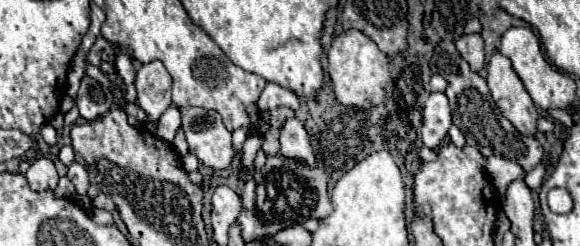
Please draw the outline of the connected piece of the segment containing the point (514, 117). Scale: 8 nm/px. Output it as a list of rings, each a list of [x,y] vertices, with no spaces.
[[[499,52],[493,54],[487,66],[487,84],[497,108],[515,130],[523,136],[537,136],[537,108],[511,62]]]

